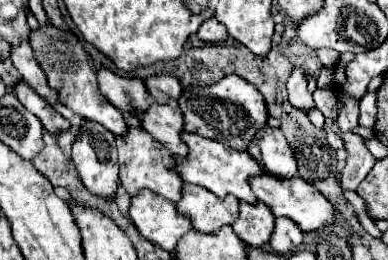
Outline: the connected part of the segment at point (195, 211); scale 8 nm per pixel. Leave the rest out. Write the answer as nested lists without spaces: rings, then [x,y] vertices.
[[[183,183],[183,199],[175,203],[175,207],[203,233],[215,233],[223,225],[231,225],[239,215],[239,201],[233,195],[219,199],[211,191],[191,183]]]

